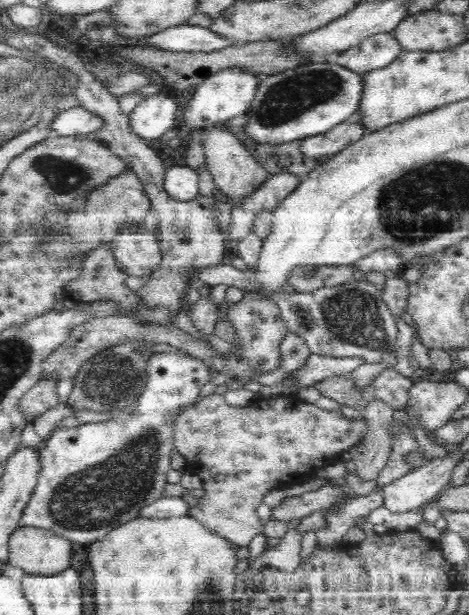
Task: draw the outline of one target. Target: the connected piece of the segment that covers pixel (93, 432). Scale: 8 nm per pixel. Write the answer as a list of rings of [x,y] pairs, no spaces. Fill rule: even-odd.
[[[173,352],[154,353],[147,362],[148,382],[136,406],[112,412],[113,419],[82,424],[77,428],[55,429],[39,449],[40,473],[32,497],[18,525],[44,528],[70,542],[92,544],[104,539],[109,531],[139,517],[140,510],[163,496],[170,457],[174,453],[175,430],[171,414],[181,406],[192,406],[200,390],[211,381],[212,373],[198,358]]]

